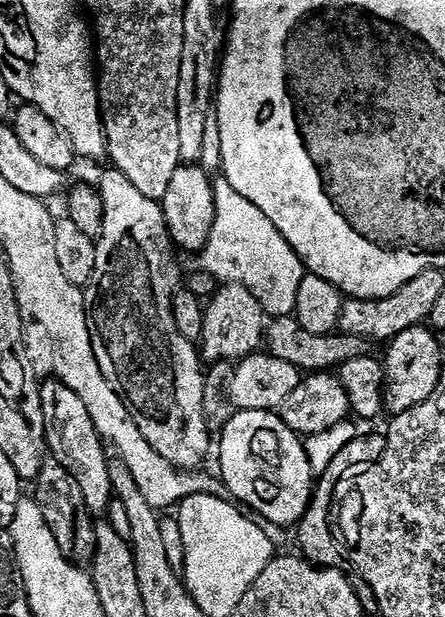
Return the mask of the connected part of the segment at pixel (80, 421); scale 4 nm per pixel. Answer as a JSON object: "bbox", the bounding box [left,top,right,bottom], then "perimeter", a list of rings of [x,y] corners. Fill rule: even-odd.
{"bbox":[40,381,114,515],"perimeter":[[[45,381],[48,382],[40,385],[40,398],[47,452],[58,463],[62,463],[62,467],[66,467],[70,475],[74,475],[78,487],[82,487],[82,495],[86,495],[88,512],[93,515],[104,513],[108,509],[108,504],[113,504],[114,501],[110,483],[110,456],[108,457],[106,442],[97,431],[94,419],[90,419],[86,403],[82,403],[82,399],[78,399],[78,395],[74,395],[74,391],[70,391],[70,387],[66,387],[61,381]]]}

